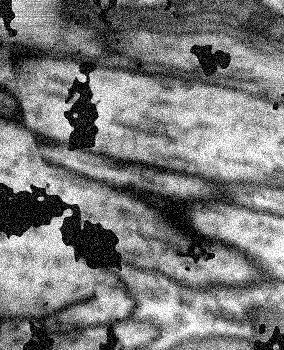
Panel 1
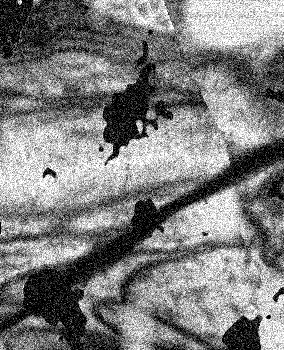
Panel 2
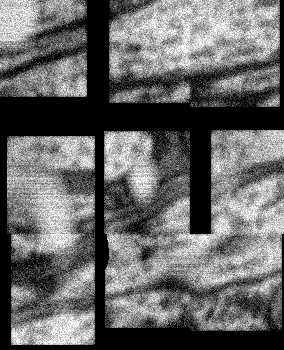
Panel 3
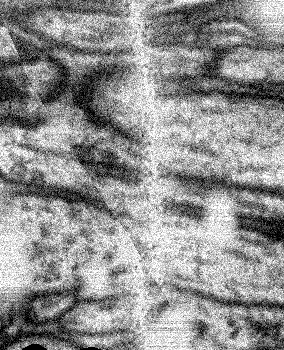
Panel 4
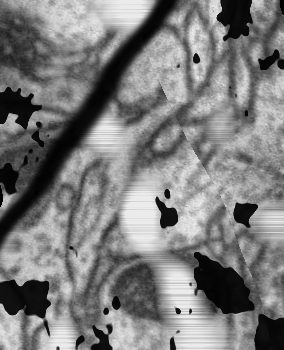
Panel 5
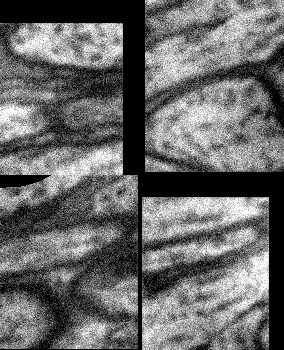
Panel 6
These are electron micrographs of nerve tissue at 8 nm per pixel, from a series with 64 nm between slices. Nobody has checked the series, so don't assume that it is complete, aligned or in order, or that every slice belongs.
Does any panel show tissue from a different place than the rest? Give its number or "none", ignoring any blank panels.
5

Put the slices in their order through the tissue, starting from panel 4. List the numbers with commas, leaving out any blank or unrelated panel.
4, 6, 2, 1, 3

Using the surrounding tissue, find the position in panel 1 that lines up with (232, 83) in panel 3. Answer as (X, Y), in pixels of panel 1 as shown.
(154, 178)

